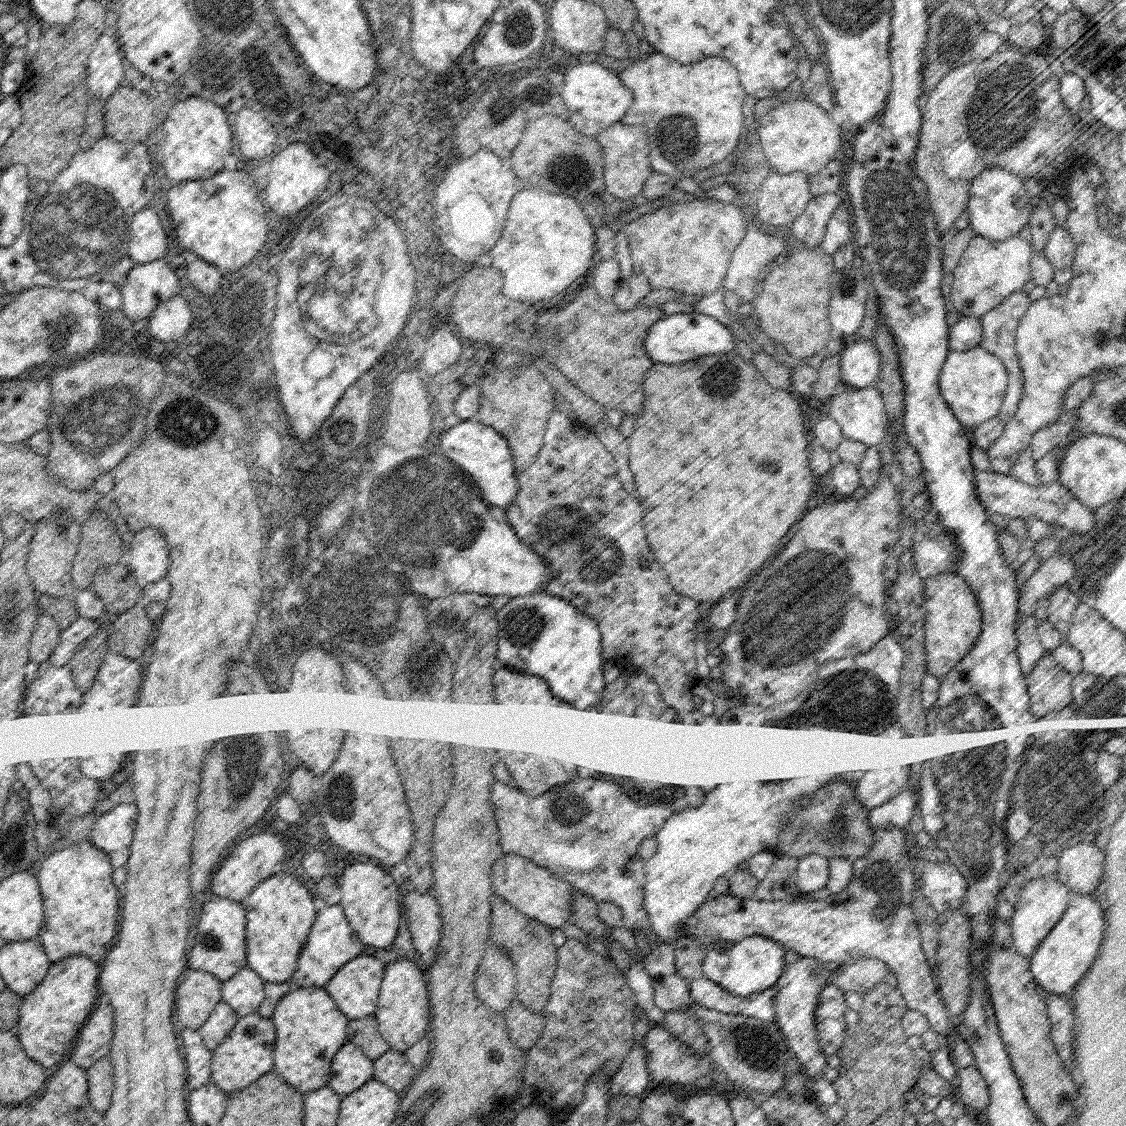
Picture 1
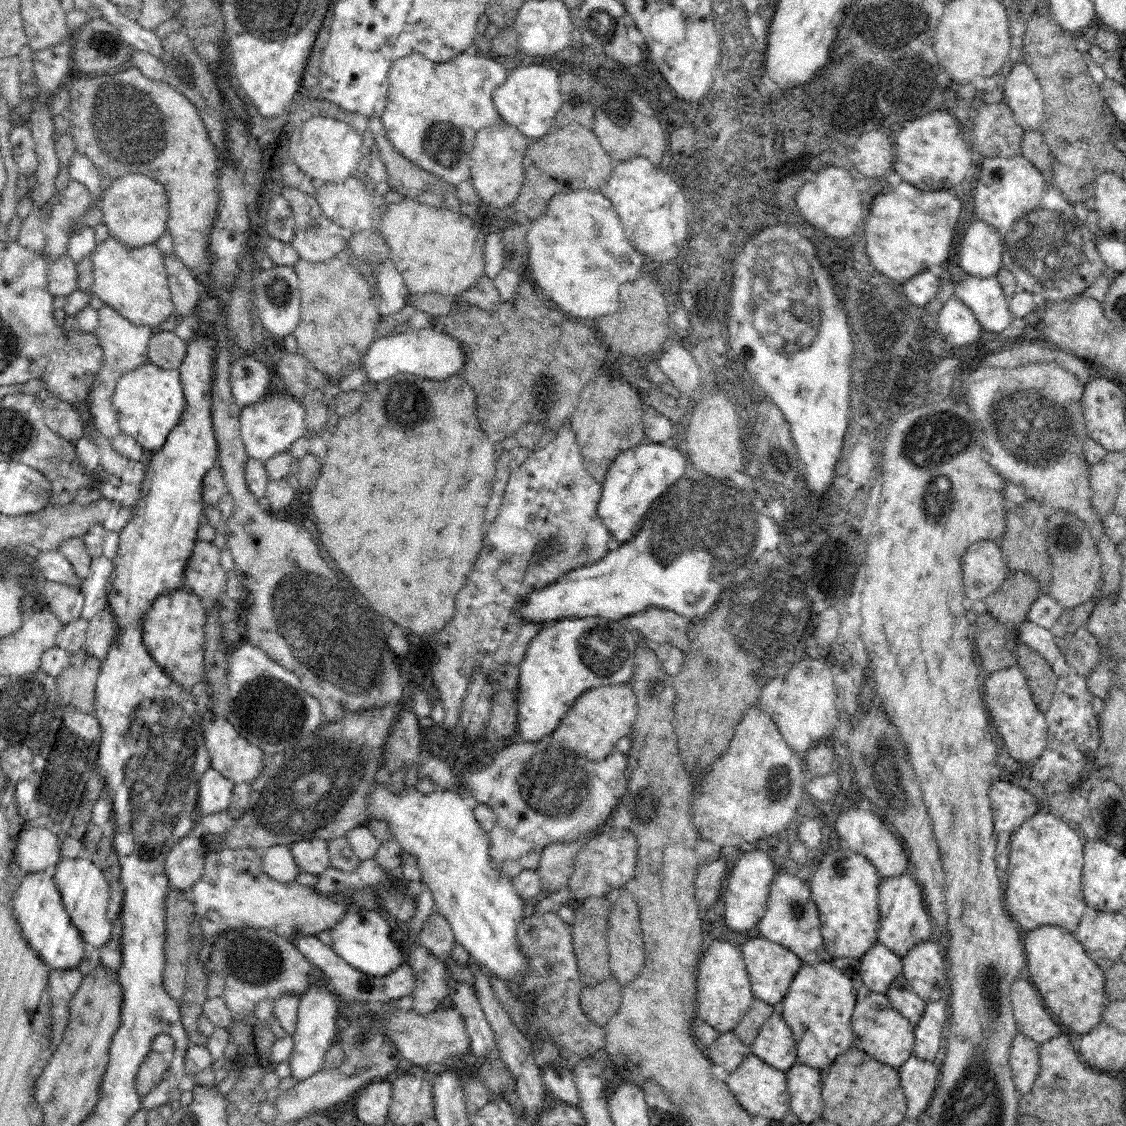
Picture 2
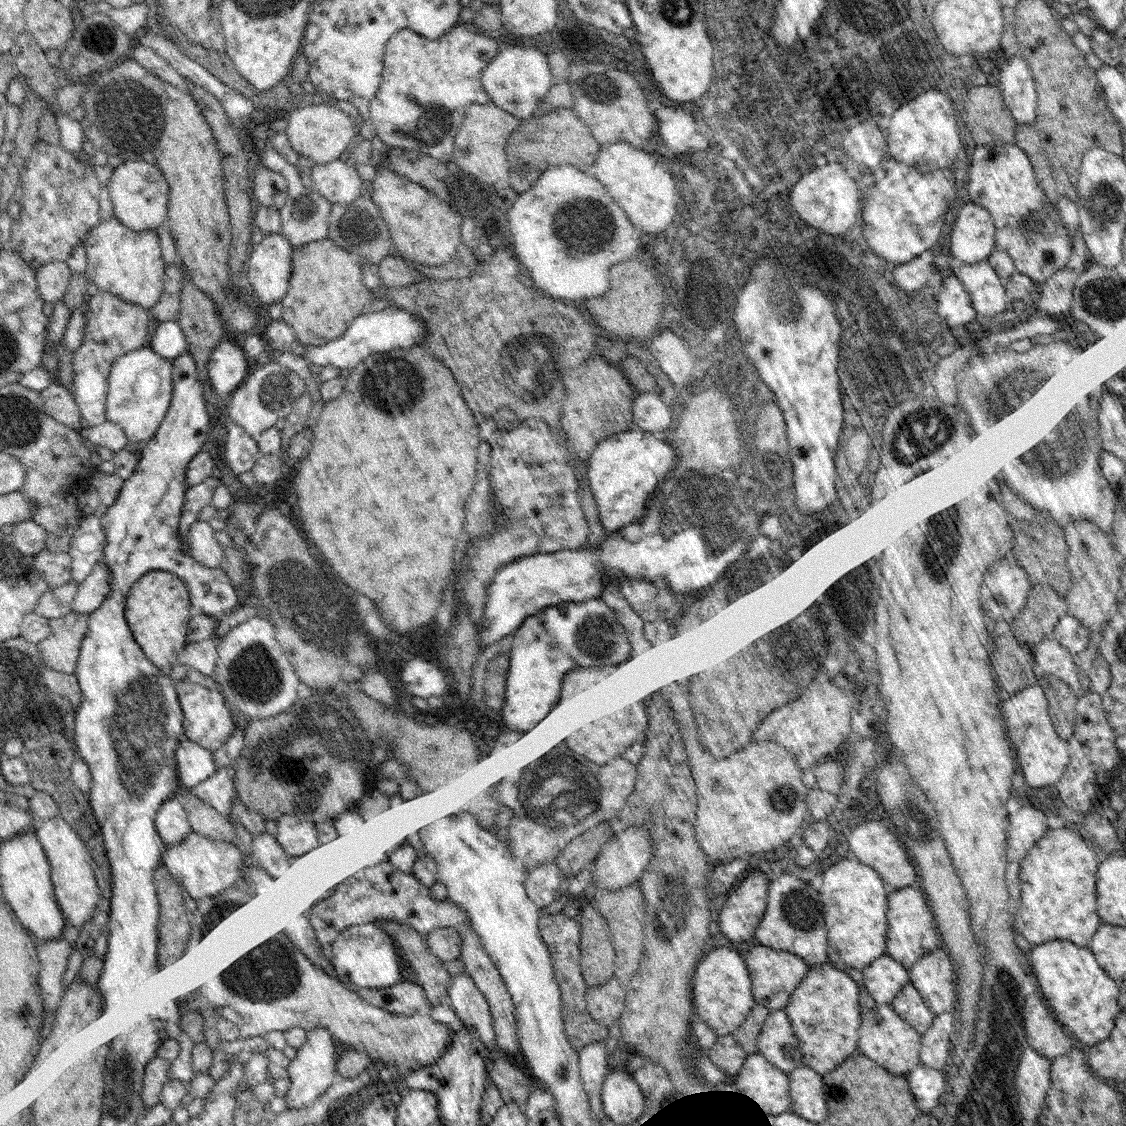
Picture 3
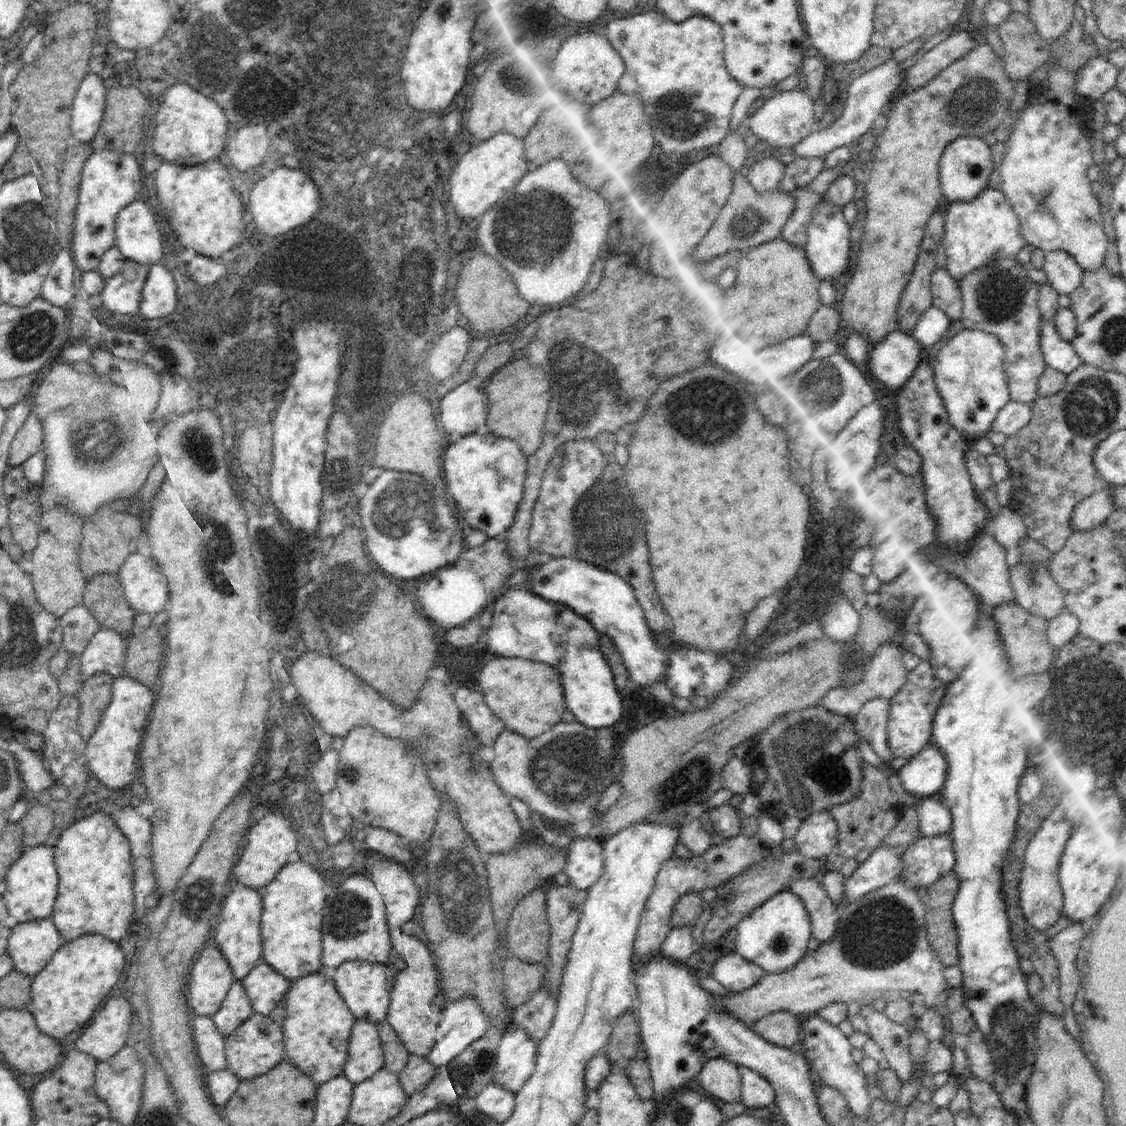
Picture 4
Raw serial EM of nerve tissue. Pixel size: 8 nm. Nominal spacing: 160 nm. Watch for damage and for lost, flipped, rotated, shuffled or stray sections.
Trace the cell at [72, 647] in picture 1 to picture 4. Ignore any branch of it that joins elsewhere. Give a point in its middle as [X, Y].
[106, 654]

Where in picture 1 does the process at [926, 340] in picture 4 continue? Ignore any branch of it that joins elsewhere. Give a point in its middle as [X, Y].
[965, 335]

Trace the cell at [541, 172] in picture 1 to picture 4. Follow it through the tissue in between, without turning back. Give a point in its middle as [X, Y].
[559, 134]

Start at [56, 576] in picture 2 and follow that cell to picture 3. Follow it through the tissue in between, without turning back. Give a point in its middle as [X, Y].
[29, 540]

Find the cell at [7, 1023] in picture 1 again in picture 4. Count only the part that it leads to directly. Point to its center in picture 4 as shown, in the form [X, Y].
[14, 992]

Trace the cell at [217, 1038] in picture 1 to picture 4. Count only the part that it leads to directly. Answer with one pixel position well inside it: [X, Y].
[237, 1009]

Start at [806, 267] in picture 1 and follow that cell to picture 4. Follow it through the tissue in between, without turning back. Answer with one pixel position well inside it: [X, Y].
[776, 295]

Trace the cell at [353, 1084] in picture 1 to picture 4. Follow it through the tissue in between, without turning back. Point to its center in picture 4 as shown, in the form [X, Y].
[365, 1057]

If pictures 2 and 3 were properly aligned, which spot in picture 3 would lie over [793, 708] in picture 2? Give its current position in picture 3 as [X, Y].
[807, 729]

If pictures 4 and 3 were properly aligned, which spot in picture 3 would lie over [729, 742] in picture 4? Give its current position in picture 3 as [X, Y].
[386, 741]

